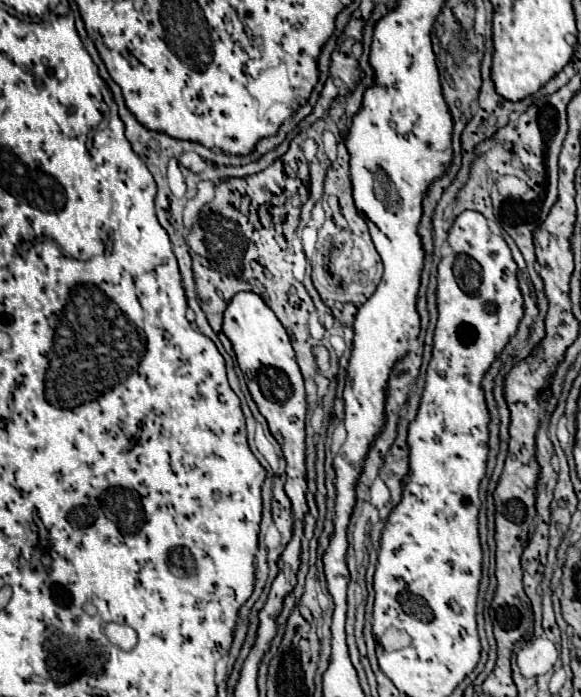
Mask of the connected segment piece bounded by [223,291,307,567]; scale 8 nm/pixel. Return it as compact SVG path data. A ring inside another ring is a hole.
M239 291L229 301L229 307L223 315L223 333L233 345L237 355L237 363L245 375L249 393L257 403L257 409L267 419L271 435L283 449L283 457L287 461L287 481L285 493L291 499L293 507L293 535L283 551L283 559L295 559L299 567L301 553L301 537L303 537L303 515L307 511L305 505L305 387L299 365L295 361L295 351L291 347L289 335L277 315L265 305L265 301L253 291Z

